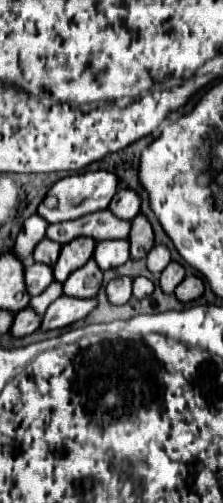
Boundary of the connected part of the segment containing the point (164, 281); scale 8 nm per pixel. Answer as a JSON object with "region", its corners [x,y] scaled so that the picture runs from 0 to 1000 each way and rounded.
{"region":[[[762,521],[762,525],[726,537],[726,545],[717,545],[717,573],[726,573],[735,581],[771,584],[780,573],[825,557],[825,545],[834,545],[834,537],[825,537],[816,525]]]}

